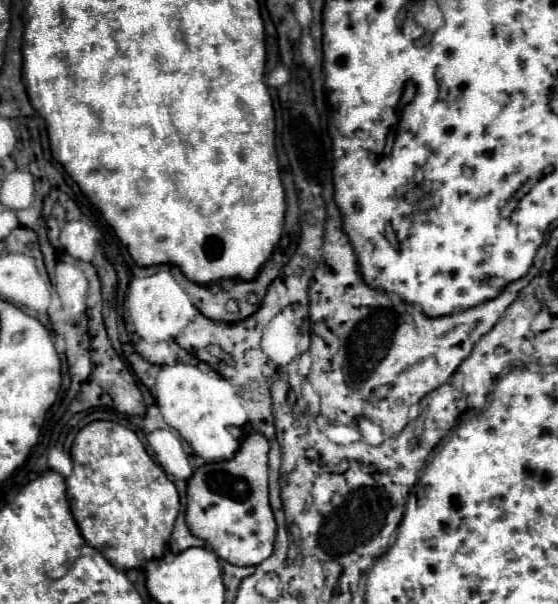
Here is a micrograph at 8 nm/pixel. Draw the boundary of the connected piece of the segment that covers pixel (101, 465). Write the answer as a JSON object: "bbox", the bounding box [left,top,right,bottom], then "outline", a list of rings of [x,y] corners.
{"bbox":[67,421,179,569],"outline":[[[93,421],[85,425],[71,447],[71,457],[75,463],[73,475],[67,477],[67,495],[71,513],[79,525],[79,531],[87,545],[103,553],[117,569],[135,569],[143,561],[159,559],[165,553],[167,541],[173,531],[173,523],[179,513],[179,493],[173,481],[167,479],[165,471],[147,455],[139,437],[113,421]]]}

